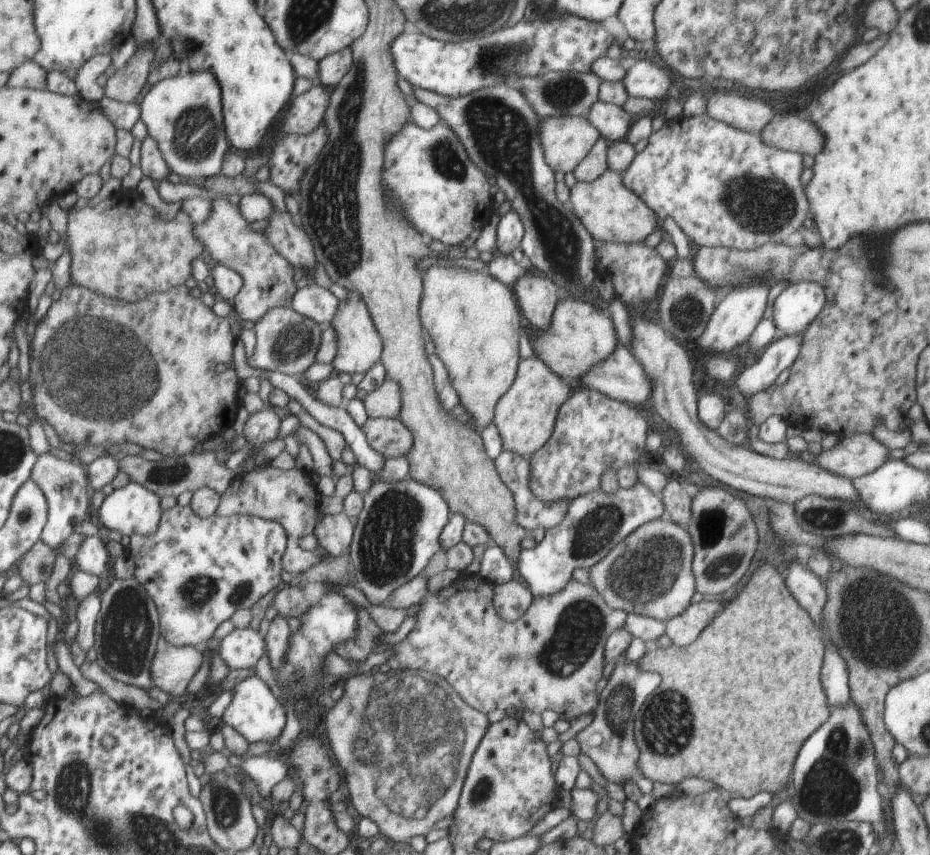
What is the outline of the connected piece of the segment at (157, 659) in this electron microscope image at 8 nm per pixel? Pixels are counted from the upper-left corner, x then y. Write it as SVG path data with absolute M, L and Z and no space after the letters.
M160 637L150 668L152 684L178 700L178 694L186 692L200 664L202 654L196 648L174 646L169 639Z

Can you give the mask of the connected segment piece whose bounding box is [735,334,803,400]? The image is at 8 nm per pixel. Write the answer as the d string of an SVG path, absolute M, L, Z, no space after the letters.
M803 334L778 335L767 345L760 360L737 375L735 384L740 393L750 400L752 394L770 388L780 373L796 362L802 348L802 336Z

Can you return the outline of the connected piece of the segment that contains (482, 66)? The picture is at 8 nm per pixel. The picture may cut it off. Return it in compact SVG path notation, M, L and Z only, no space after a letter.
M542 8L534 20L520 20L515 26L506 26L506 30L498 29L487 37L468 37L462 41L452 40L450 42L439 41L430 38L421 31L402 32L394 38L390 44L392 53L392 62L398 72L398 76L404 78L413 87L426 89L450 98L466 96L480 88L486 86L496 86L496 84L511 85L516 84L522 88L520 78L526 76L538 76L546 72L591 72L592 62L598 60L601 56L606 56L608 48L616 42L616 38L602 28L602 24L590 22L578 16L564 16L564 18L544 18L541 15Z

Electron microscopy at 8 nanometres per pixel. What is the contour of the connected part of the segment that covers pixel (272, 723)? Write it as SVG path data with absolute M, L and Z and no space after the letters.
M254 675L234 687L221 719L224 724L234 728L248 744L261 741L274 744L286 726L286 710L272 694L268 684Z

